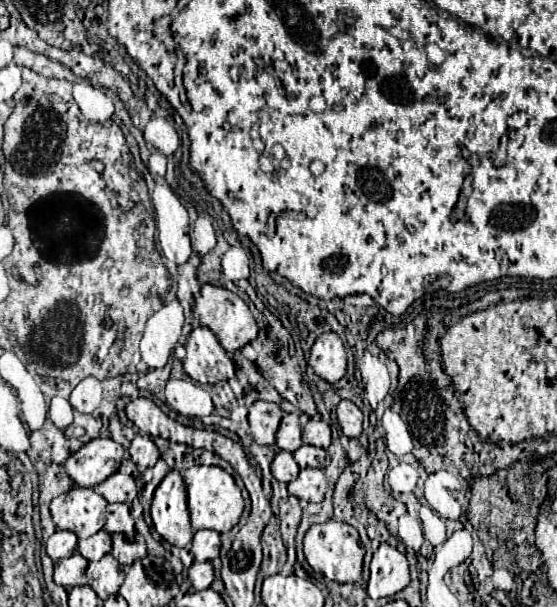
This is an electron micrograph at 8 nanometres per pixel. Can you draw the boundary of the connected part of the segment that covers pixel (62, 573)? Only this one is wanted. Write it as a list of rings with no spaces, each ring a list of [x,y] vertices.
[[[75,552],[73,556],[69,556],[65,560],[59,560],[55,564],[55,576],[53,576],[55,584],[63,586],[63,588],[87,584],[85,568],[87,568],[87,560],[79,552]]]

